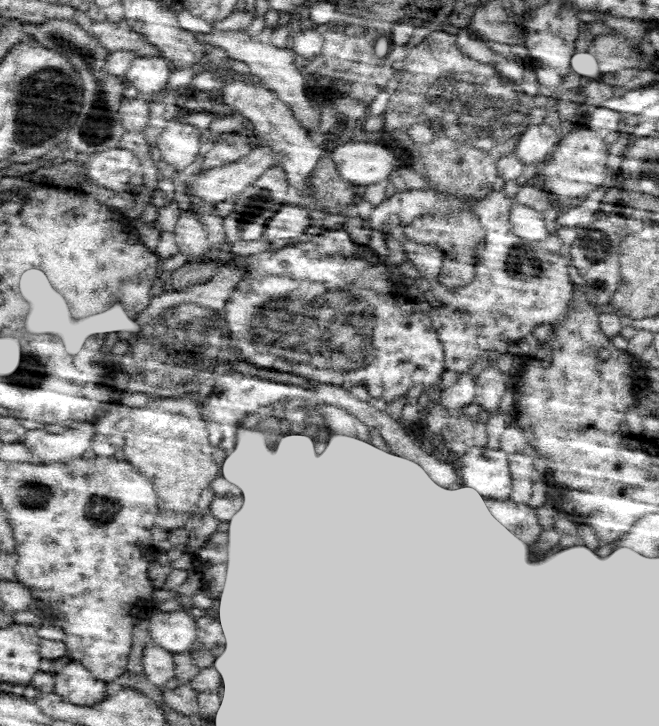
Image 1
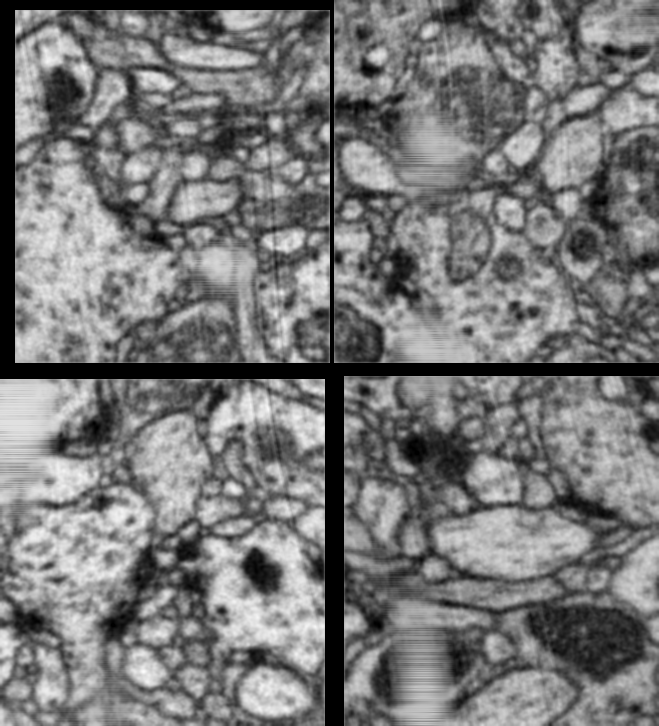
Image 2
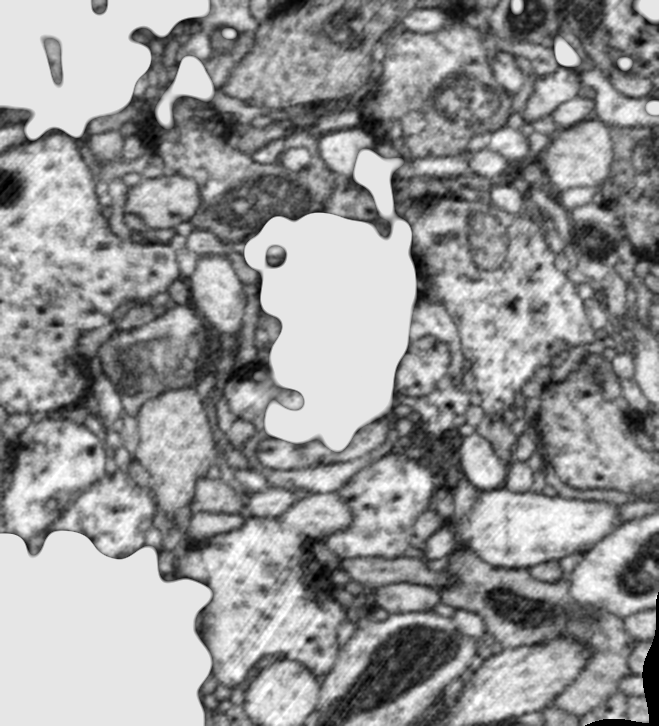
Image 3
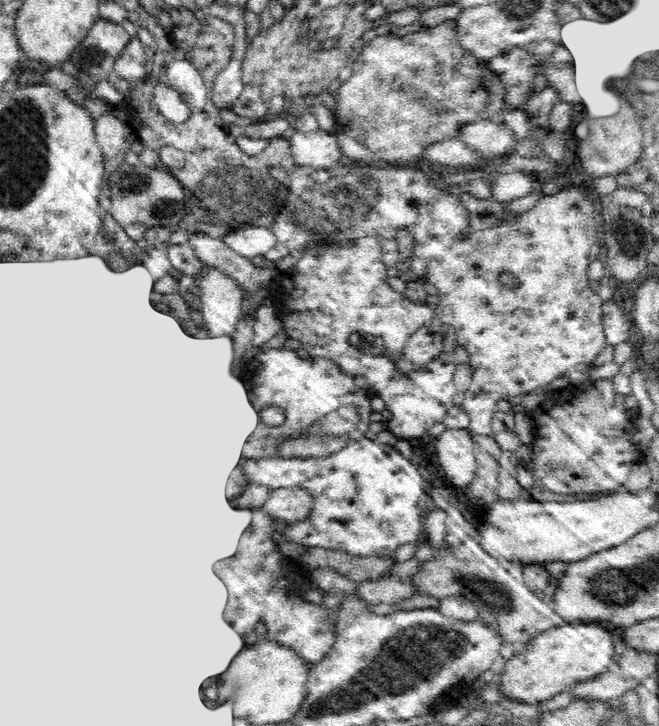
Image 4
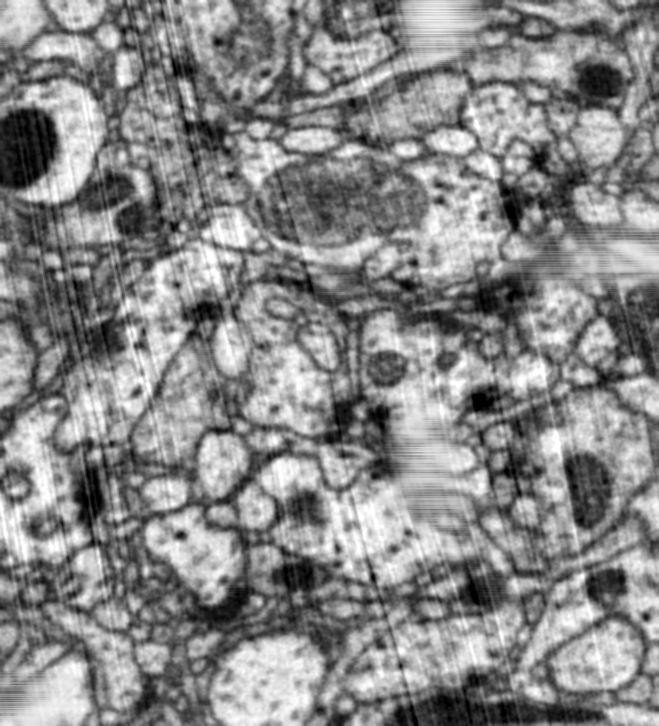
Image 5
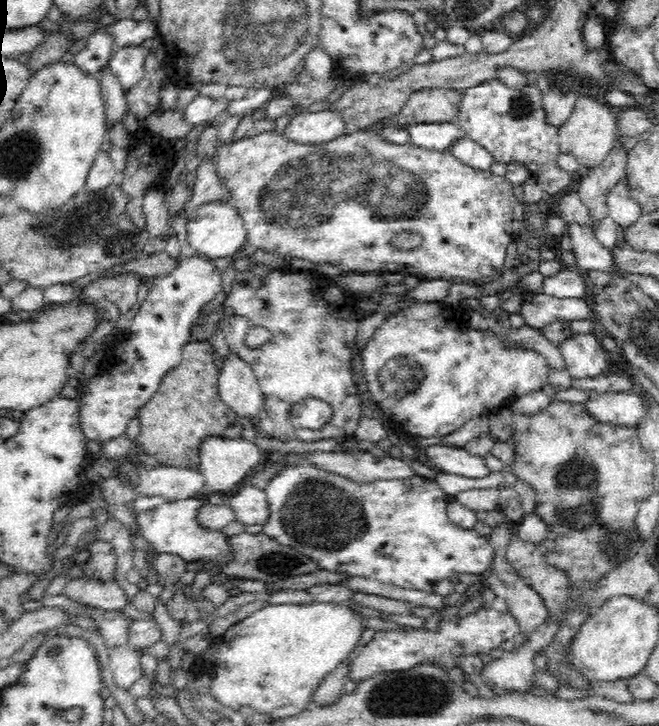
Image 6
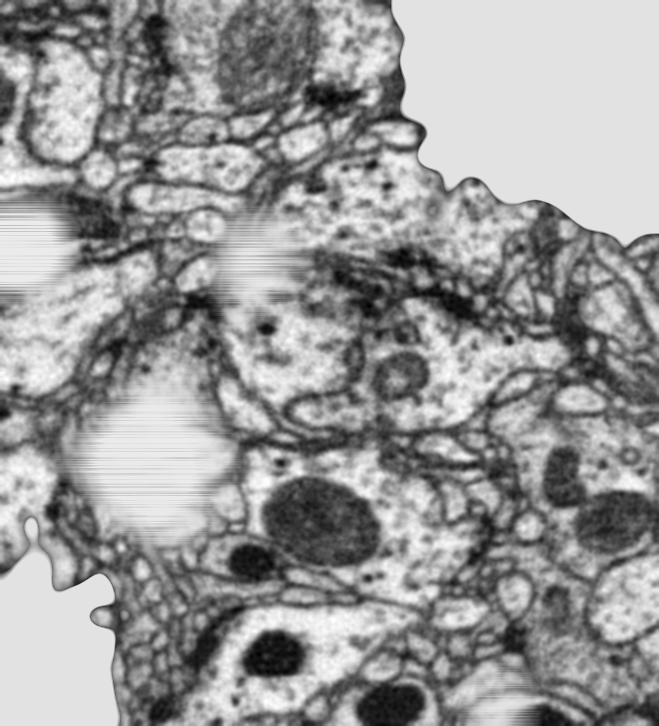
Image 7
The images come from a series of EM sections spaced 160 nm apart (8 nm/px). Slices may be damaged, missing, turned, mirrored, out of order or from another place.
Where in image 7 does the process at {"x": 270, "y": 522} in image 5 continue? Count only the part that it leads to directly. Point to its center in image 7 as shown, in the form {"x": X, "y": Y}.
{"x": 226, "y": 500}

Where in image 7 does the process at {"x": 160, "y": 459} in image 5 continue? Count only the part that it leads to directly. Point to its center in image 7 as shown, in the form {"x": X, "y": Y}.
{"x": 174, "y": 381}

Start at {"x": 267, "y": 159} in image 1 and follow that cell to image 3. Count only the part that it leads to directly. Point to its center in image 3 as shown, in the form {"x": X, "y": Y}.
{"x": 162, "y": 203}

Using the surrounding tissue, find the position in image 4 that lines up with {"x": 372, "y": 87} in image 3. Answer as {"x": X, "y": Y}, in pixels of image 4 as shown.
{"x": 351, "y": 93}

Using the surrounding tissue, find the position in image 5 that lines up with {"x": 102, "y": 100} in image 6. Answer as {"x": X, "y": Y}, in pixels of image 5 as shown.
{"x": 104, "y": 100}

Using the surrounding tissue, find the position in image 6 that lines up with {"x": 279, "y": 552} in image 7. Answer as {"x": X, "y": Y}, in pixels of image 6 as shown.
{"x": 286, "y": 550}

